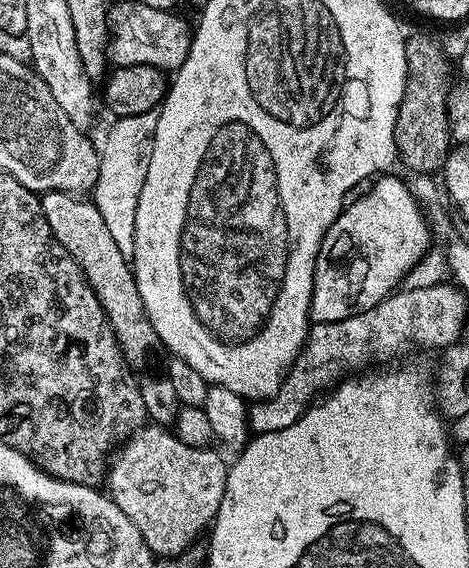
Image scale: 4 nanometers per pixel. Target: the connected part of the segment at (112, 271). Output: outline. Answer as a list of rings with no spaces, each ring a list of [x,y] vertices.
[[[72,192],[44,193],[41,196],[41,209],[47,218],[47,226],[51,226],[51,234],[55,234],[63,250],[67,250],[67,254],[75,258],[87,278],[88,285],[91,286],[92,293],[103,306],[105,317],[108,318],[126,363],[137,365],[137,362],[146,358],[154,344],[151,339],[150,320],[139,296],[130,261],[112,240],[107,222],[90,199]]]

